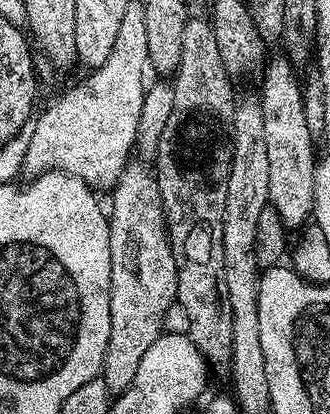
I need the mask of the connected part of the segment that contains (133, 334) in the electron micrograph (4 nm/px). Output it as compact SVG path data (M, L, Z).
M141 163L125 164L116 187L112 188L113 212L107 215L109 248L111 249L111 277L109 278L109 308L111 309L111 337L101 361L100 378L111 393L120 393L131 385L140 358L163 334L165 314L177 302L177 266L165 230L165 206L161 204L161 190L156 174Z

